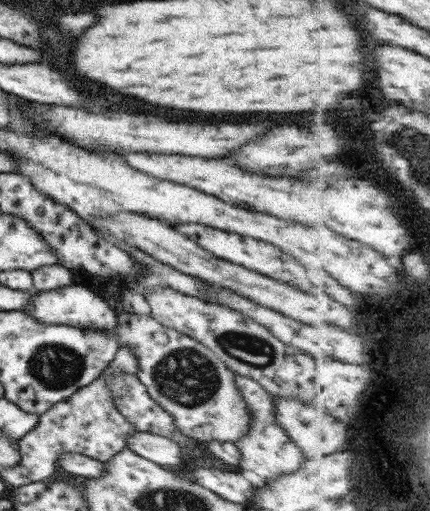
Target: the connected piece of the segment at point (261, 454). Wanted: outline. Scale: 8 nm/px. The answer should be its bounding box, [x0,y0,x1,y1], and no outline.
[234,375,304,475]

